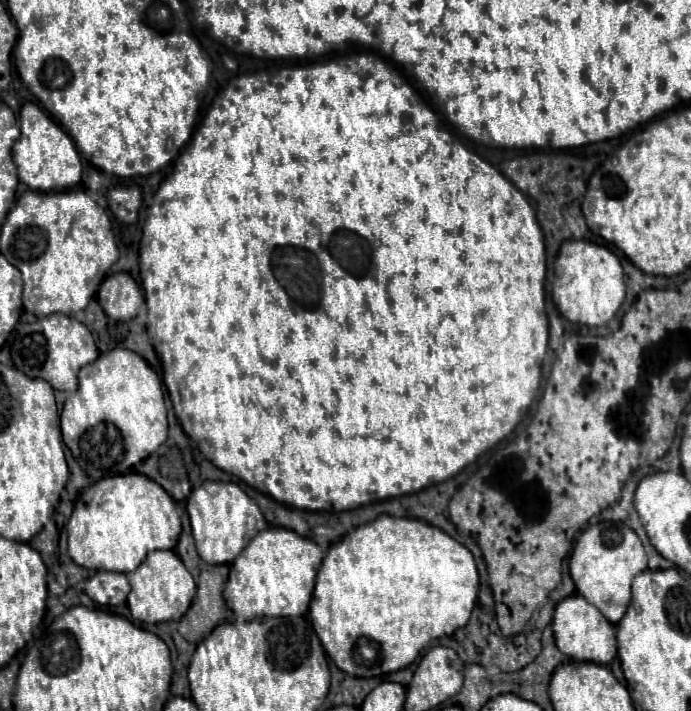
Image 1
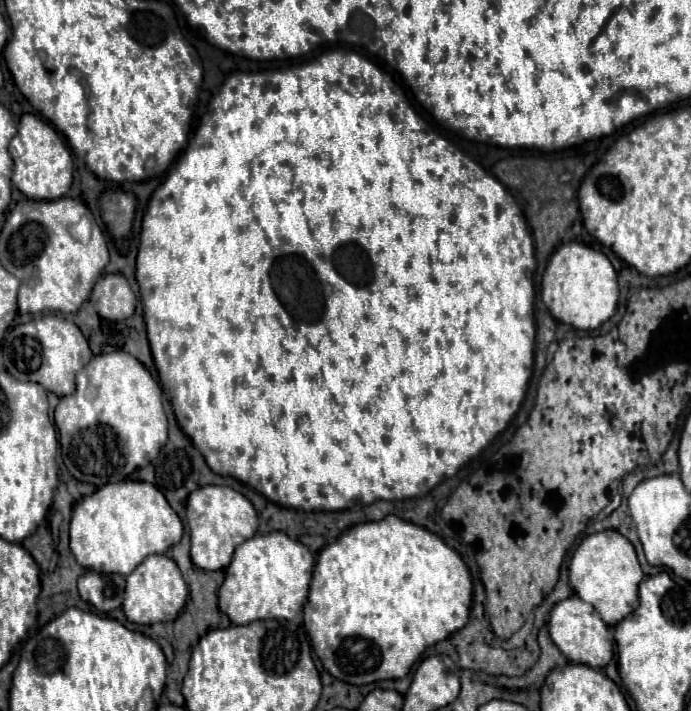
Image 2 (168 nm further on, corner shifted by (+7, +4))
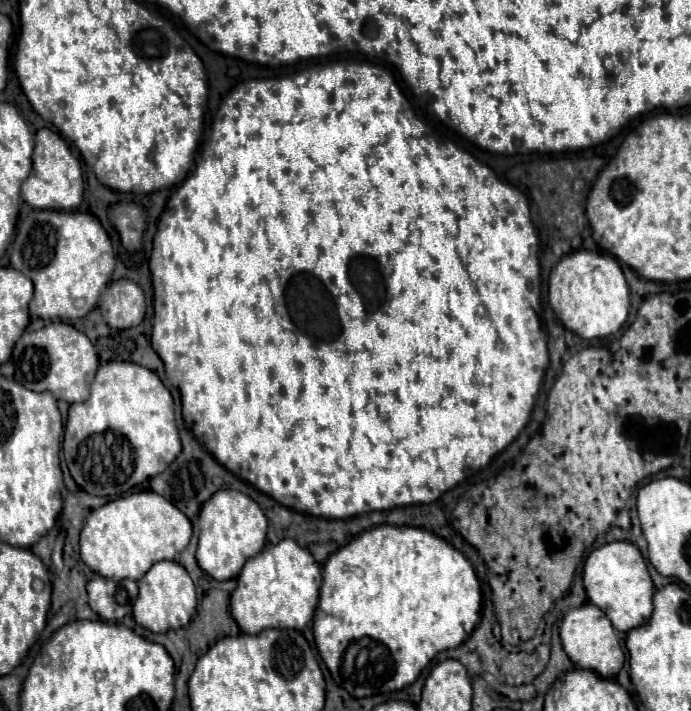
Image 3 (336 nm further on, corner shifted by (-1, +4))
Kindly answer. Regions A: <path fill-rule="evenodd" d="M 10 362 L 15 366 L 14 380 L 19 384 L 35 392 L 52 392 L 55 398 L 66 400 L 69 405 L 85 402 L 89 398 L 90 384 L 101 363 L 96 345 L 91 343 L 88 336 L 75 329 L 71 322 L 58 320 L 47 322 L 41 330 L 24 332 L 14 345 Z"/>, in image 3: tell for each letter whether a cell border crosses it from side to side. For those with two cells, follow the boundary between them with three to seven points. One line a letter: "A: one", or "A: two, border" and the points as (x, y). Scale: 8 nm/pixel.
A: one

